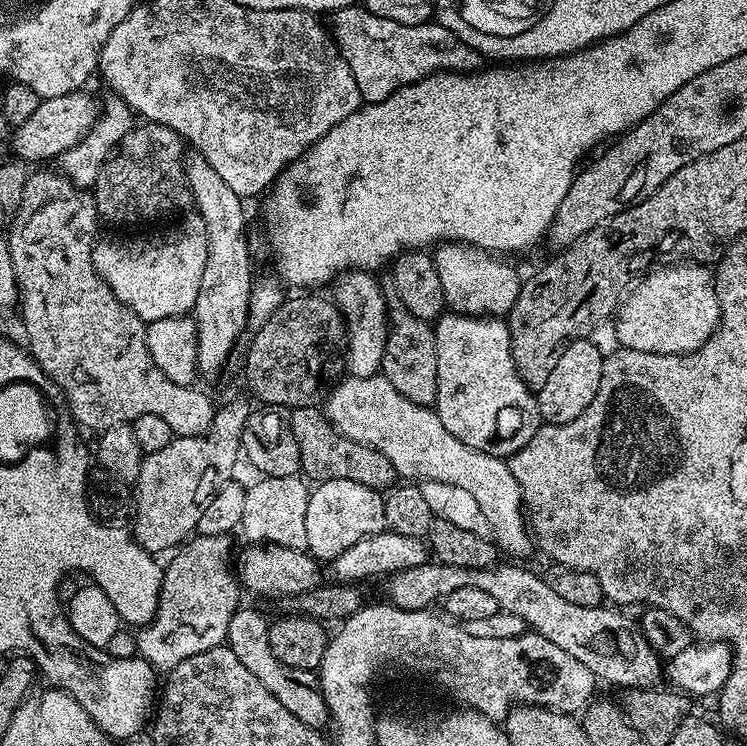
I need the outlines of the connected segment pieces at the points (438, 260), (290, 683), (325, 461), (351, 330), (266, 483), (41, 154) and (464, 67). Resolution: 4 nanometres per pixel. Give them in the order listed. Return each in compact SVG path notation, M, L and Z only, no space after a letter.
M459 242L441 243L439 247L437 247L435 251L431 253L431 258L434 262L434 266L438 270L438 279L442 281L442 294L444 295L444 303L449 309L451 309L451 311L459 312L461 316L491 316L493 318L507 317L508 312L514 306L514 302L518 298L518 294L520 293L520 285L522 283L522 276L519 276L519 274L516 273L506 261L504 261L507 259L499 258L494 254L486 254L485 249L483 248L477 248L473 245L461 244Z
M237 608L228 627L227 647L232 648L234 654L238 654L238 662L242 662L242 666L246 666L246 670L250 670L250 674L254 674L254 678L258 678L258 682L262 682L262 686L266 686L266 690L270 690L270 694L274 694L274 698L278 698L278 702L282 702L282 706L286 706L286 710L290 710L290 714L298 718L298 722L306 722L306 726L317 730L323 729L323 724L327 725L330 717L324 695L320 692L317 673L286 666L278 662L274 654L270 654L269 623L269 617L264 617L252 608Z
M319 407L291 409L288 421L290 430L294 430L294 442L298 442L300 472L309 481L346 478L350 482L362 482L362 486L370 486L377 490L387 490L397 483L394 466L390 466L390 462L381 452L344 439L328 423Z
M364 270L341 272L330 288L330 296L336 307L350 317L350 323L346 328L346 368L351 375L358 378L374 376L380 372L382 354L386 350L388 337L388 305L372 276L375 275Z
M299 475L286 478L266 476L257 481L253 488L249 487L246 491L246 507L242 510L239 531L245 532L249 536L247 539L253 544L277 544L297 550L307 549L306 506L309 485Z
M81 90L70 94L62 94L58 98L41 99L38 110L34 110L34 114L30 114L30 118L26 118L26 122L15 125L14 131L10 136L10 151L12 155L21 162L29 162L28 160L55 161L63 152L73 148L91 130L98 115L98 104L95 104L86 93L87 91Z
M363 6L340 8L337 12L331 13L330 20L332 20L332 28L330 24L332 43L339 50L340 57L350 66L354 82L358 82L360 99L364 104L382 102L402 86L418 82L424 76L433 76L435 72L469 73L481 67L481 53L466 42L462 42L443 22L402 26L402 22L390 22L390 18L378 18L370 14Z

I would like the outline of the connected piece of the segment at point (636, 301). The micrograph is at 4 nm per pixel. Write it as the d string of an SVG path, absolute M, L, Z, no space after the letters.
M673 262L649 271L644 278L618 305L620 320L617 319L615 325L621 348L682 356L698 350L715 334L720 327L720 303L711 267Z

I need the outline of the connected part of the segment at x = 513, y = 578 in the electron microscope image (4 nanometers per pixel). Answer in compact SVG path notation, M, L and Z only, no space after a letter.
M429 562L402 570L387 577L387 603L402 610L428 610L439 605L454 590L474 586L477 590L486 590L486 594L498 602L502 612L518 614L524 624L542 638L554 642L566 654L571 654L596 676L597 681L608 684L621 684L621 689L655 688L662 680L662 657L646 642L639 623L627 616L627 611L616 606L574 606L566 602L544 581L539 571L519 568L519 563L497 562L490 568L463 568L446 566L439 562Z

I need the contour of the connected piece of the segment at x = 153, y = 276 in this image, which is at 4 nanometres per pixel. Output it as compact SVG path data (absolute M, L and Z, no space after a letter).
M191 215L185 218L184 228L164 232L153 240L101 239L92 249L96 273L142 321L186 316L196 305L198 286L202 286L202 270L208 257L208 239L200 215Z

